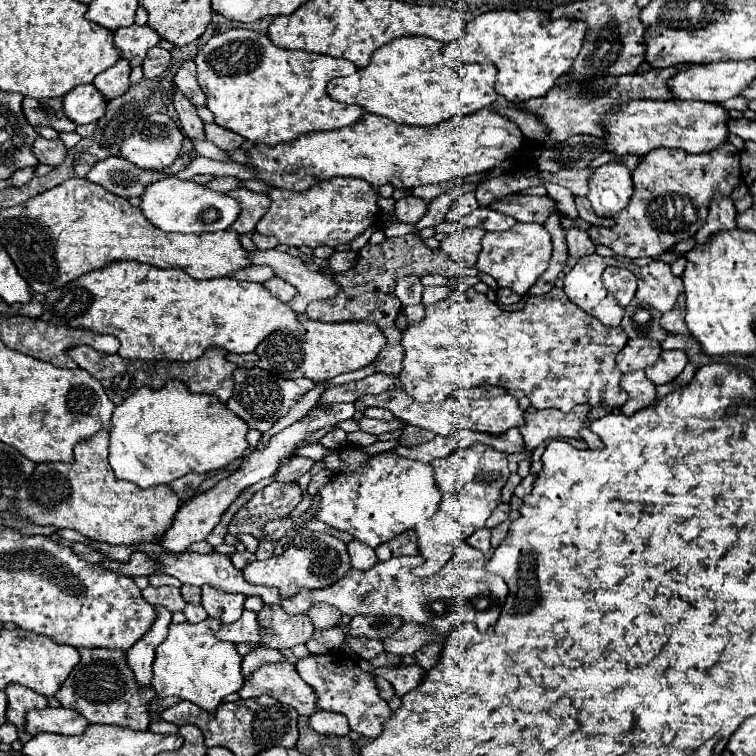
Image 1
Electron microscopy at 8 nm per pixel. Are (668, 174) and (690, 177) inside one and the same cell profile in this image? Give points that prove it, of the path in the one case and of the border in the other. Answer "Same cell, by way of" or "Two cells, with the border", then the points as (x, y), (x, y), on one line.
Same cell, by way of (668, 173)

